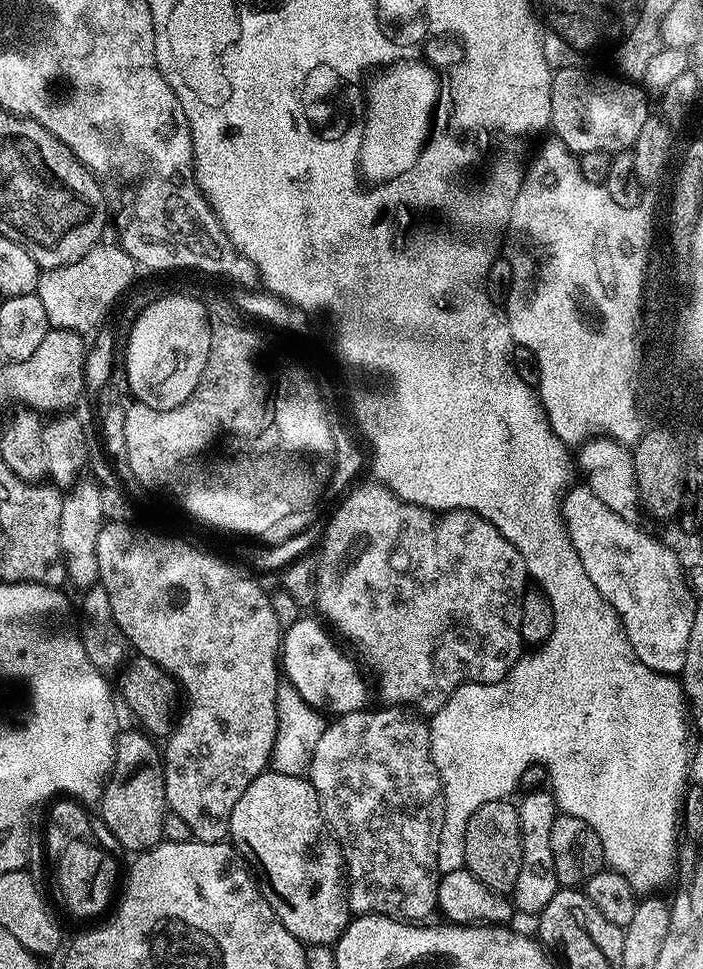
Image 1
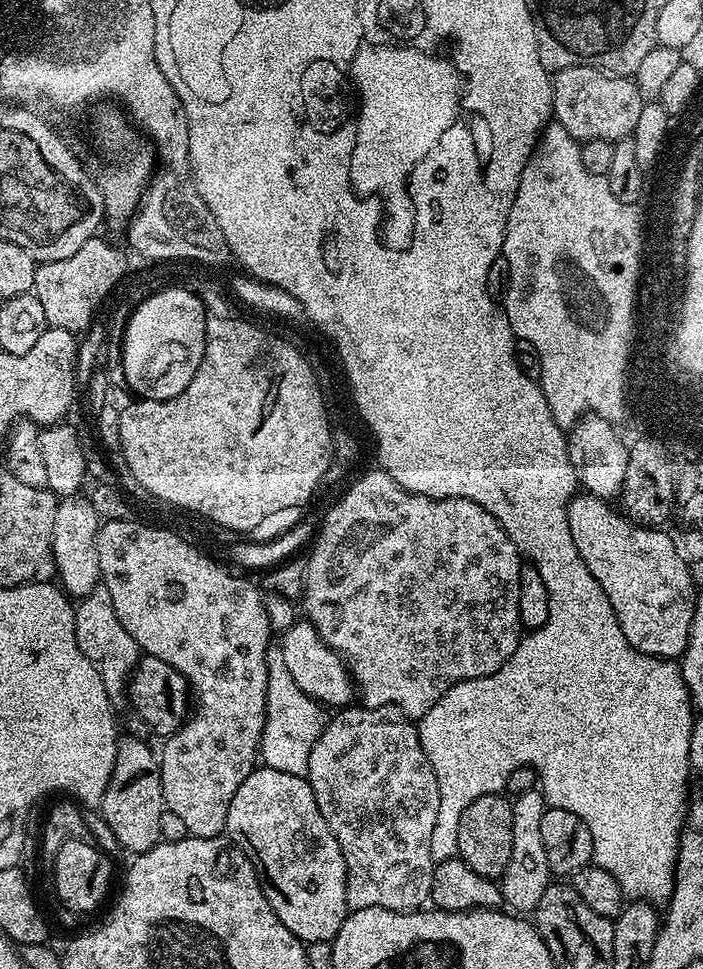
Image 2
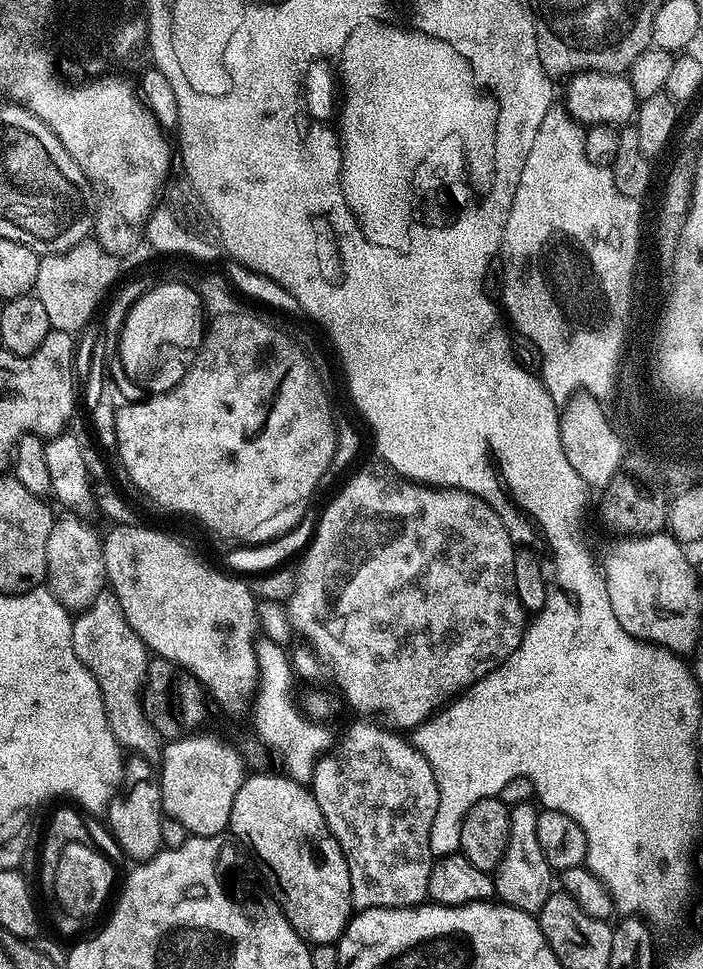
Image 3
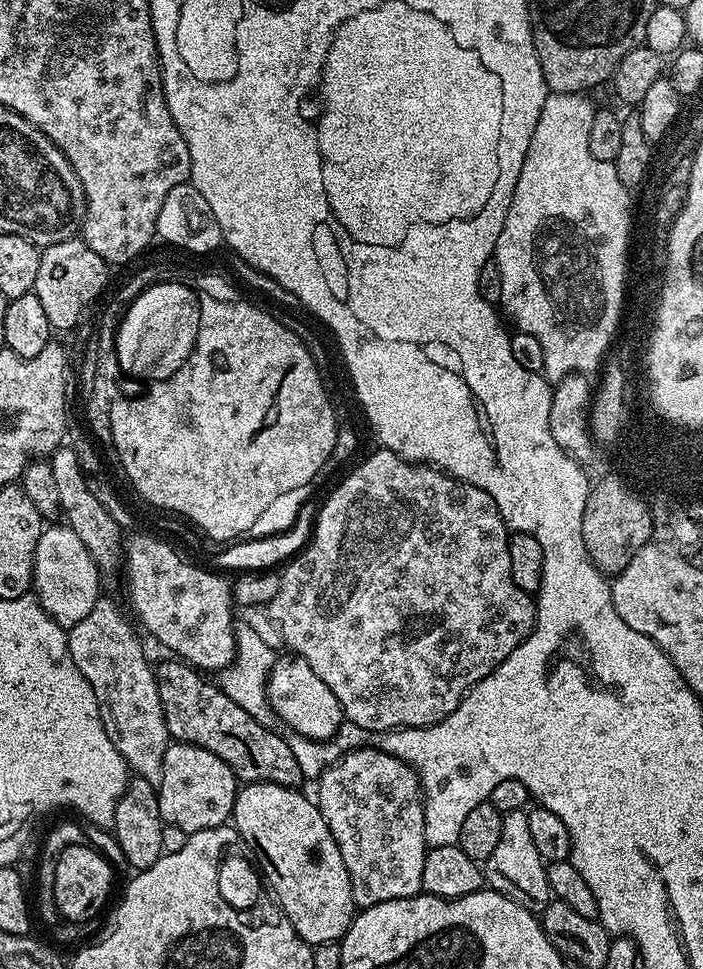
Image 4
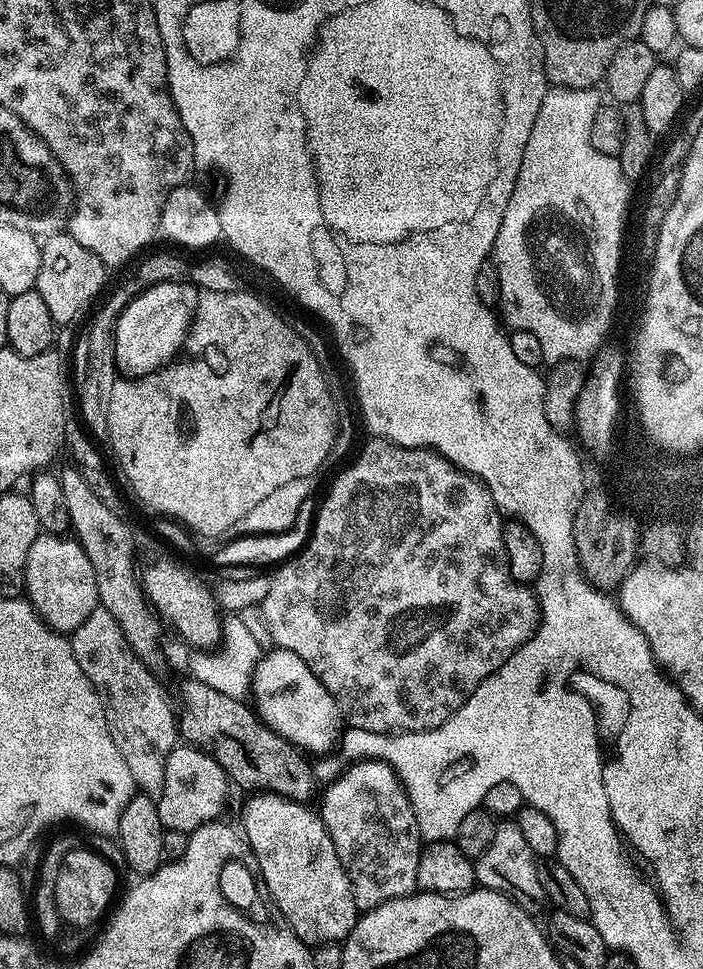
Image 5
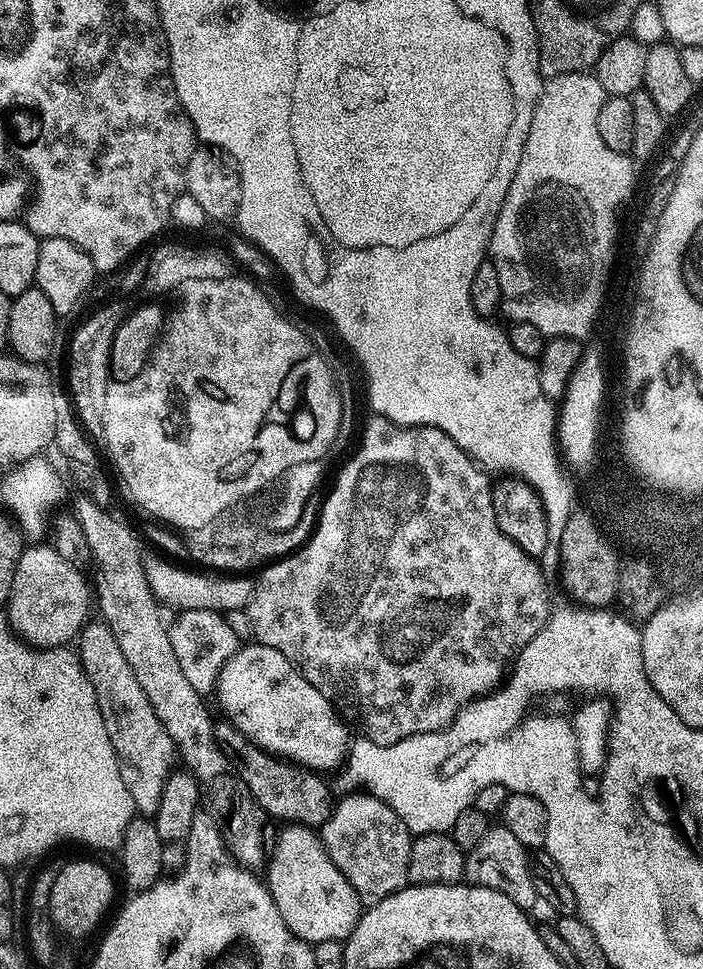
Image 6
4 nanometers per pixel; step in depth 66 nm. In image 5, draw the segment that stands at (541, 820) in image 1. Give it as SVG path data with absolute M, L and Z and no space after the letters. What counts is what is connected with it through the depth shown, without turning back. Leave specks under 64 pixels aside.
M501 819L494 830L494 838L490 838L490 846L481 856L475 857L476 883L479 887L489 888L509 896L520 908L527 912L539 914L546 905L546 897L542 890L542 882L536 869L538 857L530 850L522 830L518 830L515 819Z

